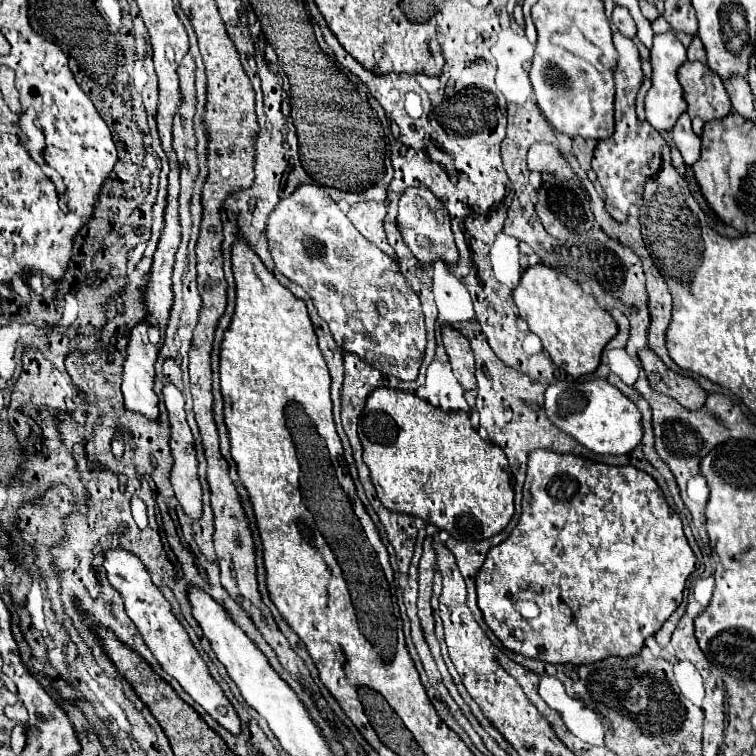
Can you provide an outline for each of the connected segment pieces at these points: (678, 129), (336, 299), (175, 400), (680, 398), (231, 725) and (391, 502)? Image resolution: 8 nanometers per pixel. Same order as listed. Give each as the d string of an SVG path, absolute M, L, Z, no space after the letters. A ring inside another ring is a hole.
M687 112L681 114L681 118L673 126L673 140L675 140L675 146L679 148L681 156L685 158L685 162L695 162L699 158L701 138L693 132L691 118Z
M301 184L291 196L283 198L267 218L267 240L275 270L299 284L313 298L319 316L329 324L335 342L343 350L359 354L383 374L405 382L417 378L425 352L425 324L419 298L401 276L397 262L357 232L325 188Z
M167 382L163 386L163 402L167 406L167 412L169 412L169 424L171 424L171 458L173 458L173 468L171 468L171 484L173 484L173 490L175 490L175 498L179 500L179 504L183 506L185 514L191 516L193 520L197 520L203 512L201 508L201 484L199 484L199 478L197 478L197 458L195 458L195 448L193 448L193 436L191 436L191 430L189 430L189 424L185 420L185 400L183 400L183 394L181 390Z
M649 348L641 350L639 360L641 360L641 366L647 374L649 384L657 392L667 394L669 398L677 400L687 410L699 410L705 404L707 392L699 386L699 382L669 370L661 362L661 358L657 358L657 354L653 354L653 350L649 350Z
M109 548L109 550L105 550L103 568L107 570L107 578L109 578L111 586L121 594L127 616L135 622L135 626L141 632L145 644L149 646L149 650L153 652L157 662L163 666L163 670L169 676L173 676L183 686L183 690L197 704L201 704L207 710L207 714L213 720L217 720L231 734L239 734L241 722L239 722L239 716L237 716L235 708L225 698L221 686L209 674L209 668L203 662L203 658L199 656L199 652L195 650L195 646L191 644L189 634L185 632L181 622L171 612L171 604L165 600L165 596L159 592L159 588L151 582L151 576L145 570L143 562L137 556L127 554L127 550L123 550L123 548Z
M375 388L365 404L359 422L363 462L371 472L373 486L381 504L399 514L423 518L439 530L461 540L485 540L499 534L513 516L513 474L507 468L505 452L483 440L469 422L469 412L437 410L411 392Z

